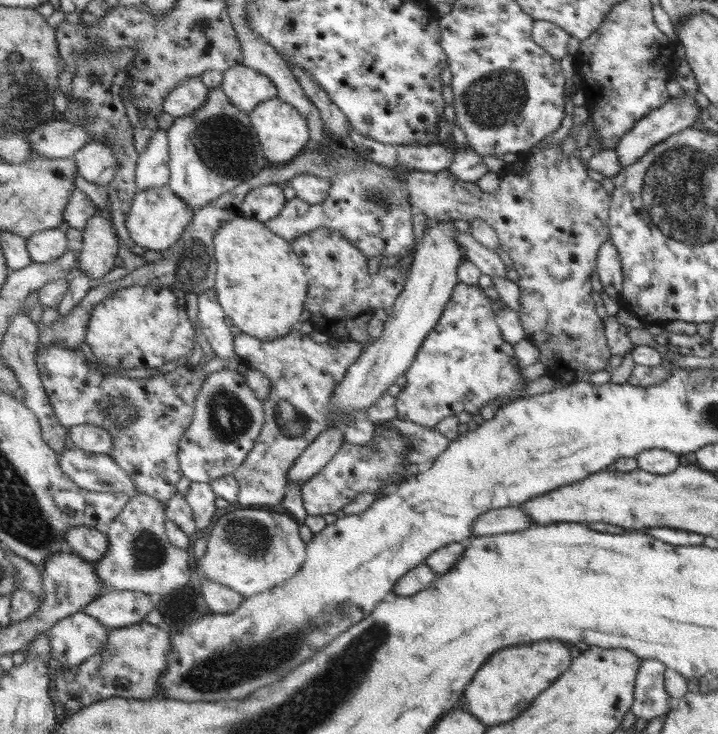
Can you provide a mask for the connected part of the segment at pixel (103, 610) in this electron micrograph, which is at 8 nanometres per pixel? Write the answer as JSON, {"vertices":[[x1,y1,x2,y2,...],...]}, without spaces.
{"vertices":[[107,590,83,611,108,628,123,628,145,621,145,616,155,610,150,594,131,590]]}

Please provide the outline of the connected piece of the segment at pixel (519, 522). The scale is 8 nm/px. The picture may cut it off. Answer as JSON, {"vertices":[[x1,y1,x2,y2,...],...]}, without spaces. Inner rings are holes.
{"vertices":[[522,507,492,509,476,520,472,530,473,537,519,532,527,530,533,523,533,519,523,511]]}

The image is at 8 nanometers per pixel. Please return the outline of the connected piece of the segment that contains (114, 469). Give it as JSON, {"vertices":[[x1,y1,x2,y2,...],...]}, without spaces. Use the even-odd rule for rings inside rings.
{"vertices":[[77,446,59,452,61,468,90,492,122,494,133,498,139,494,132,476,117,464,111,454,88,452]]}

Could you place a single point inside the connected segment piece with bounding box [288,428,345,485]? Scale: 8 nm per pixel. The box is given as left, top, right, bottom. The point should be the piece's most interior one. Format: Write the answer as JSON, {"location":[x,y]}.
{"location":[315,458]}

